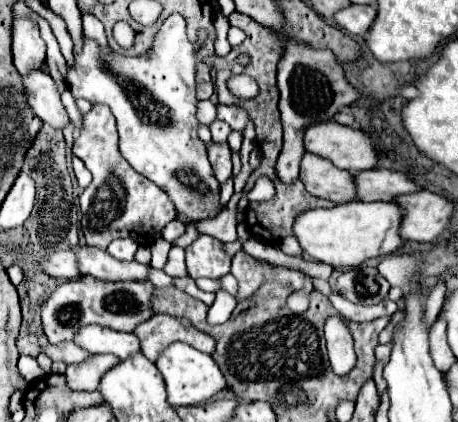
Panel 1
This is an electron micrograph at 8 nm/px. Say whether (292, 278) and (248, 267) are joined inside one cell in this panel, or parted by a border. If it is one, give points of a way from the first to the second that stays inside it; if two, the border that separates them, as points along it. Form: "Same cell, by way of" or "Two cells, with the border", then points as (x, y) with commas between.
Same cell, by way of (270, 274)

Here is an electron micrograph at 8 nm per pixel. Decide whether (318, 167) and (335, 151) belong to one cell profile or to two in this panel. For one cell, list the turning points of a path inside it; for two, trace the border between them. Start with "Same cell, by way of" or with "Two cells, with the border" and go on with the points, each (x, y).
Two cells, with the border (306, 152), (328, 158), (337, 168), (342, 168), (355, 174)

